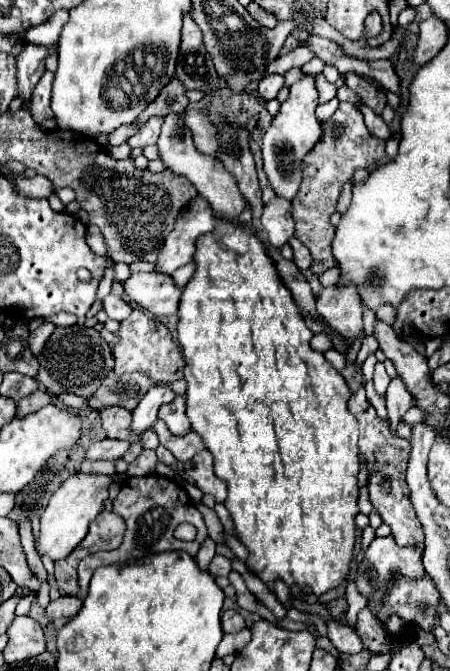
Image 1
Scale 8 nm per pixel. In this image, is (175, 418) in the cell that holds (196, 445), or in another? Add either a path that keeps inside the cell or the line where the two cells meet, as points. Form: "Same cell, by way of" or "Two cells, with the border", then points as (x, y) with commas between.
Two cells, with the border (159, 419), (163, 420), (168, 430), (176, 436), (183, 436), (191, 429)

